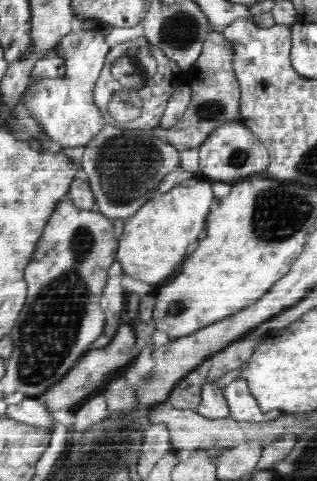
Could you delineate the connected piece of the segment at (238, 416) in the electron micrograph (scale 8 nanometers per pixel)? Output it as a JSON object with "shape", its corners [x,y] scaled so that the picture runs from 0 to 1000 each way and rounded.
{"shape":[[[757,782],[703,813],[726,867],[754,877],[842,877],[868,865],[858,857],[833,859],[820,850],[811,830],[785,815],[779,792]]]}

